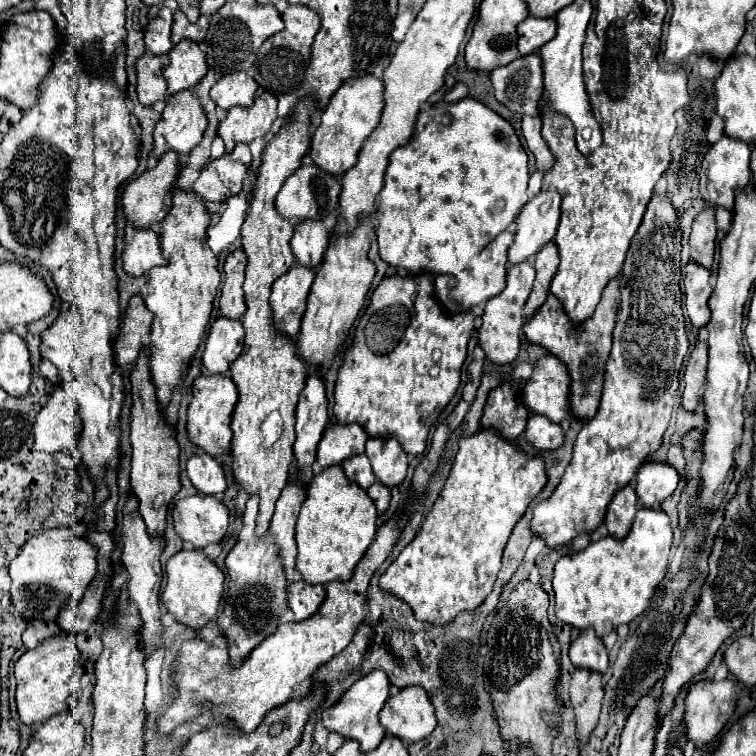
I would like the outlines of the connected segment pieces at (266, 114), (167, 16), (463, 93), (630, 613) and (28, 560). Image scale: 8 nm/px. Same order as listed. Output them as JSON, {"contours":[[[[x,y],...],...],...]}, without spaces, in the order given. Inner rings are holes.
{"contours":[[[[262,92],[250,108],[230,108],[218,126],[218,136],[224,140],[226,152],[232,152],[240,142],[250,144],[254,138],[262,138],[276,118],[276,96]]],[[[160,8],[156,12],[156,16],[148,20],[148,26],[144,30],[144,42],[152,54],[168,54],[170,52],[170,48],[172,48],[170,26],[172,26],[172,10],[170,8]]],[[[456,82],[446,94],[444,94],[444,102],[458,102],[458,100],[462,100],[462,98],[466,98],[468,96],[468,88],[466,88],[466,84],[462,84],[462,82]]],[[[640,508],[640,512],[636,512],[636,520],[632,522],[632,532],[628,532],[624,540],[600,538],[590,542],[580,552],[558,558],[552,576],[556,616],[580,630],[586,628],[568,650],[568,656],[576,668],[606,672],[608,654],[600,638],[608,632],[614,632],[620,624],[632,622],[650,606],[656,586],[666,576],[670,546],[672,528],[666,512],[660,508]],[[592,628],[596,632],[592,632]]],[[[70,528],[40,530],[20,548],[20,554],[10,562],[8,570],[12,578],[12,606],[22,618],[54,622],[68,598],[70,604],[76,604],[96,576],[96,548],[84,536],[70,532]]]]}

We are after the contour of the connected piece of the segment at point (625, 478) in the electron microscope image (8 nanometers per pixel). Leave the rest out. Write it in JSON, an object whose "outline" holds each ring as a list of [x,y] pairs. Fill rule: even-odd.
{"outline":[[[654,194],[646,206],[646,214],[638,232],[634,234],[630,248],[626,252],[626,260],[620,274],[620,306],[618,320],[612,332],[614,344],[610,350],[610,358],[606,362],[604,372],[604,388],[600,398],[600,408],[596,416],[586,422],[574,442],[572,460],[566,472],[560,478],[560,484],[552,492],[552,496],[534,506],[532,530],[538,534],[546,534],[546,544],[550,548],[564,546],[572,542],[578,534],[592,532],[604,522],[606,508],[616,492],[616,488],[626,486],[648,454],[656,452],[662,444],[662,434],[666,432],[674,408],[674,396],[678,392],[678,372],[682,360],[688,352],[688,336],[684,330],[684,316],[680,306],[680,216],[672,202],[666,196]]]}

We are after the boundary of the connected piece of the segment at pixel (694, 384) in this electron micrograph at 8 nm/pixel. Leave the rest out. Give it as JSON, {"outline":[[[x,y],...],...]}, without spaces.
{"outline":[[[698,342],[690,354],[684,374],[684,394],[682,394],[682,408],[692,412],[698,406],[704,382],[706,382],[706,364],[708,364],[708,346]]]}

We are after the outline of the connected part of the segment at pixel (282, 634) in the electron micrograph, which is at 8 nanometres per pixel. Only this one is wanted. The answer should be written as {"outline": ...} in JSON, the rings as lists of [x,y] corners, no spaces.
{"outline":[[[398,518],[378,528],[374,542],[368,546],[368,552],[364,554],[360,564],[356,564],[352,578],[348,582],[330,582],[326,586],[326,598],[314,616],[304,622],[278,626],[278,630],[264,642],[260,642],[252,650],[248,660],[238,668],[230,664],[226,648],[214,648],[204,640],[182,642],[176,664],[172,666],[172,680],[176,684],[178,696],[160,714],[158,734],[170,734],[176,726],[194,720],[200,712],[220,714],[226,720],[234,722],[238,730],[254,732],[272,708],[290,700],[296,684],[308,680],[320,664],[328,662],[348,646],[356,628],[368,614],[366,588],[370,584],[370,578],[386,560],[398,536]]]}

